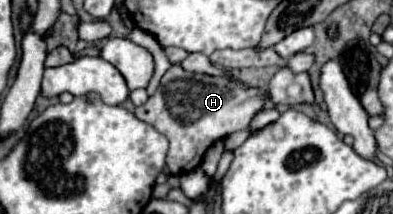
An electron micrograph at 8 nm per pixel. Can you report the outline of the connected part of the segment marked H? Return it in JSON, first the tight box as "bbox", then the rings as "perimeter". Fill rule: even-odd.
{"bbox":[136,64,264,176],"perimeter":[[[174,64],[162,78],[154,96],[146,104],[136,108],[136,116],[154,126],[170,142],[166,156],[166,166],[170,174],[178,176],[180,172],[190,172],[200,166],[204,152],[220,138],[226,138],[232,132],[244,130],[256,112],[262,110],[264,92],[250,88],[244,82],[230,80],[228,76],[212,78],[204,74],[192,74],[182,70],[180,64]]]}

